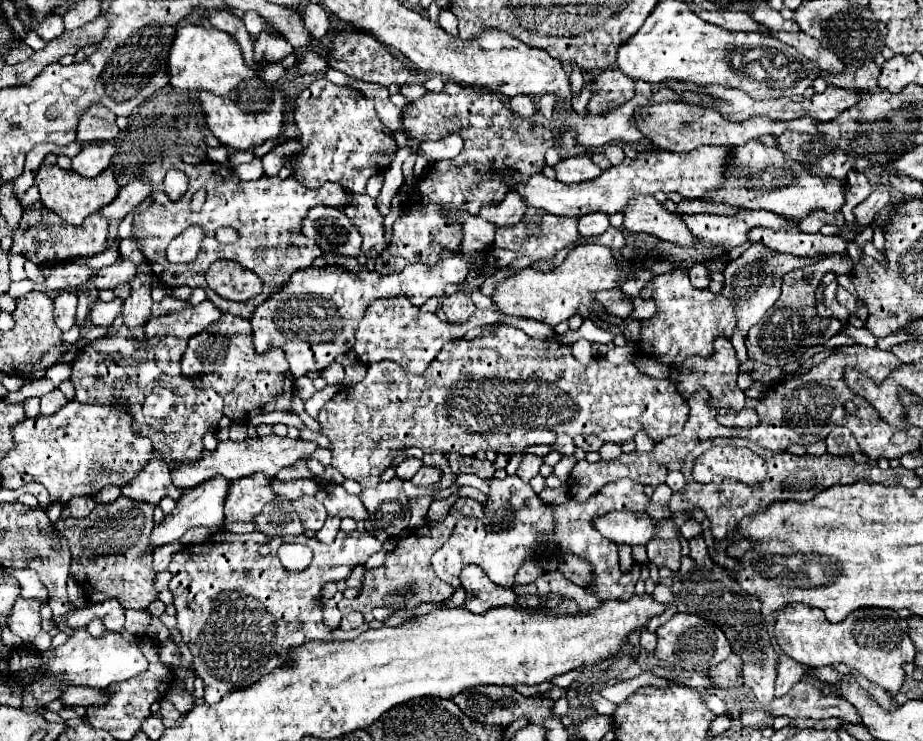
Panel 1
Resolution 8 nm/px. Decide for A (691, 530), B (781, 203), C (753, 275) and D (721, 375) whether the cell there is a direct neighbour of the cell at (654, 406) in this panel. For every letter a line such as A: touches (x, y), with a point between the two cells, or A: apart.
A: apart
B: apart
C: apart
D: touches (676, 389)

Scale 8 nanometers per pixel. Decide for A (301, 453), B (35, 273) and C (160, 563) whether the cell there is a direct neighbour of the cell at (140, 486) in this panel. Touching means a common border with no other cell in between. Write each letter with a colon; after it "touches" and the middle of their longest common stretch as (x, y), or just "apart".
A: touches (175, 483)
B: apart
C: apart

